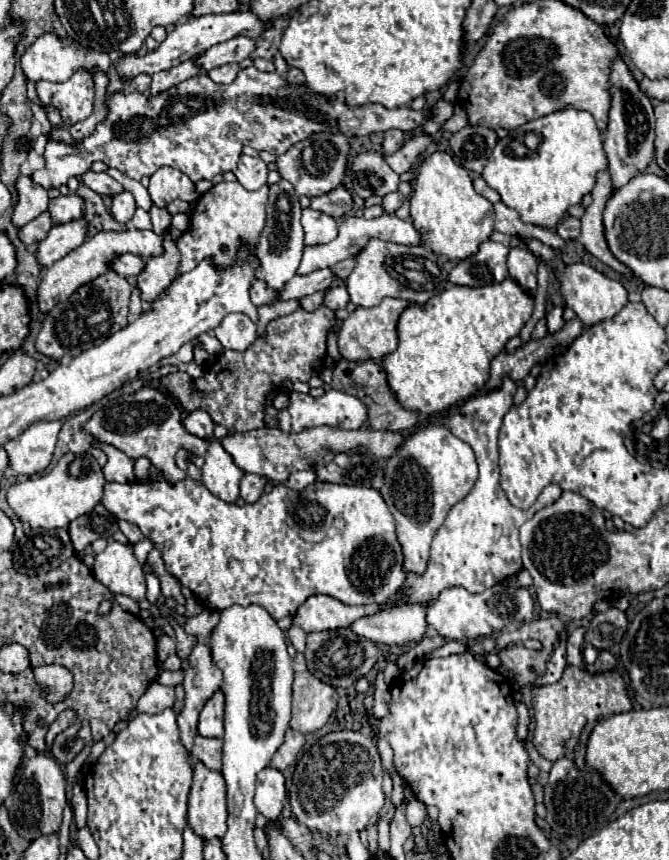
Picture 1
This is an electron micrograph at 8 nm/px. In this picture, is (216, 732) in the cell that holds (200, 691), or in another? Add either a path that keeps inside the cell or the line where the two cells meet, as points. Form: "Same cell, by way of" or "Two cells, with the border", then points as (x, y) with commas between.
Two cells, with the border (198, 735), (198, 719), (201, 710), (203, 710), (205, 704), (211, 699), (211, 696), (213, 696), (215, 692), (220, 691)

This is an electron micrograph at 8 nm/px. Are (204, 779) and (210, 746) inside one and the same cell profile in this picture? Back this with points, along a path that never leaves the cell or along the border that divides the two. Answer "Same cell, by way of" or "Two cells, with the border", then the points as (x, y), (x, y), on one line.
Two cells, with the border (193, 761), (201, 761), (203, 764), (205, 764), (207, 768), (210, 768), (214, 771), (221, 771)

